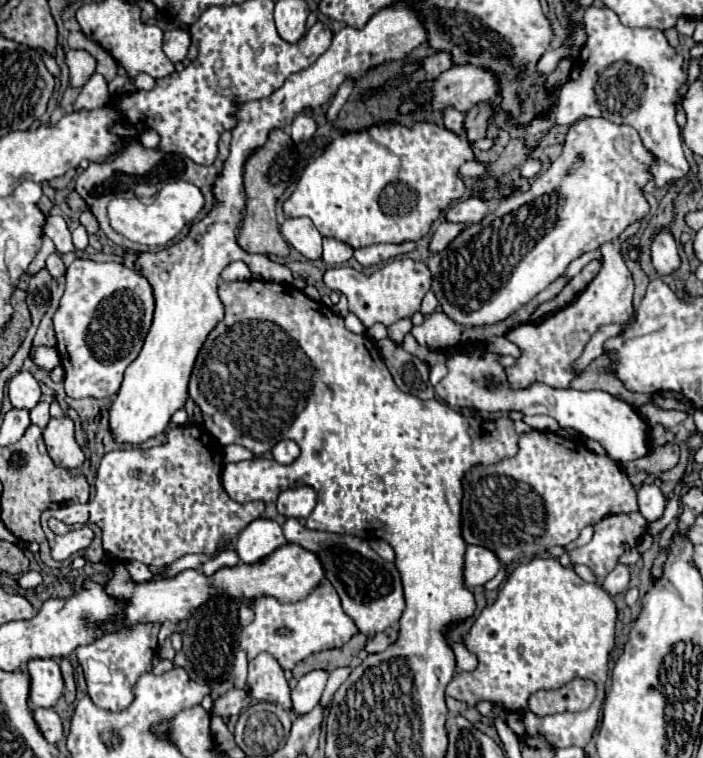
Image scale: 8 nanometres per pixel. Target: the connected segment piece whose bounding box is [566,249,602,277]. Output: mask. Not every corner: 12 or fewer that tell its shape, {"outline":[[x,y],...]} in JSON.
{"outline":[[598,249],[580,255],[568,265],[566,275],[574,277],[588,261],[600,259]]}

